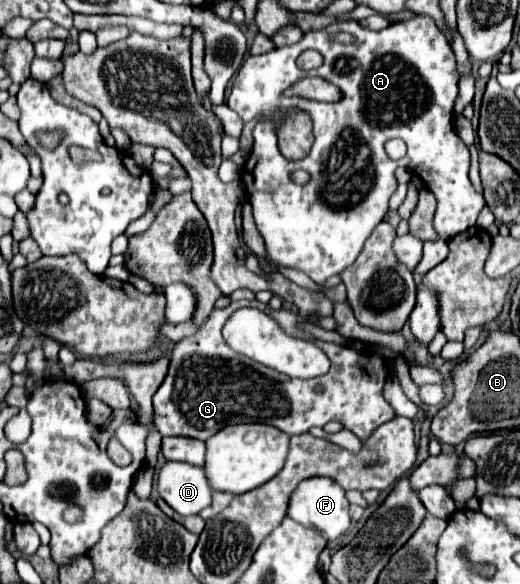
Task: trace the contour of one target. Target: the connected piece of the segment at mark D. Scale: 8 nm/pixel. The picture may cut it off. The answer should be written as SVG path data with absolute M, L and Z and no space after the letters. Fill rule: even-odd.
M165 462L157 490L161 498L181 516L199 514L211 504L213 496L205 468L187 462Z

